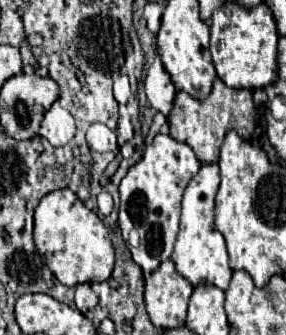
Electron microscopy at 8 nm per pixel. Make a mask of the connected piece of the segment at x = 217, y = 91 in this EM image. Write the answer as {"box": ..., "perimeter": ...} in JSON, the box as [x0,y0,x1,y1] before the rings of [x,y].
{"box":[168,79,256,163],"perimeter":[[[216,79],[210,95],[202,101],[190,97],[188,93],[178,91],[174,99],[174,107],[168,117],[168,125],[170,125],[170,135],[176,141],[188,143],[202,163],[210,163],[210,161],[218,161],[220,145],[230,129],[236,129],[238,135],[242,135],[242,139],[252,137],[256,127],[254,115],[256,115],[256,105],[252,101],[250,89],[230,89],[222,79]]]}

